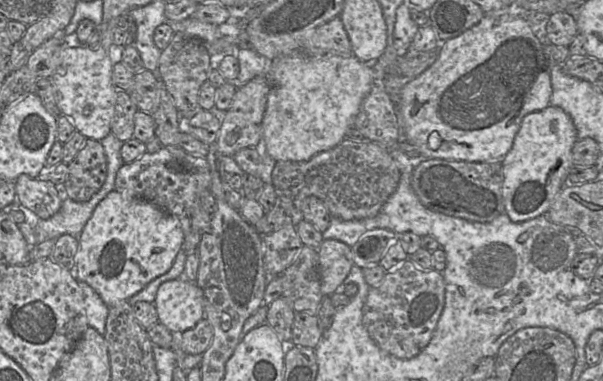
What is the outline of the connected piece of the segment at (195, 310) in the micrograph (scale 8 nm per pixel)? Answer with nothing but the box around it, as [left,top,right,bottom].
[154,272,204,333]

